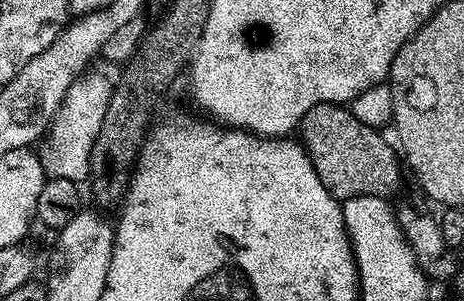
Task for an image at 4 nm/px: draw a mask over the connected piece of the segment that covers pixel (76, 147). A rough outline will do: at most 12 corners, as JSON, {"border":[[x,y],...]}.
{"border":[[85,72],[66,92],[39,156],[84,180],[114,89]]}

